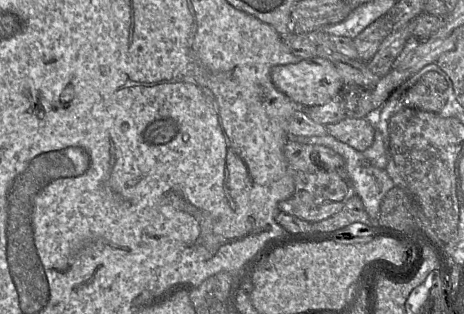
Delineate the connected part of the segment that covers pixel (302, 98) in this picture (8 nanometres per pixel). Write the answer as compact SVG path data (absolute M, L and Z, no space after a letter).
M313 57L271 69L274 86L298 106L324 105L334 98L345 82L328 60Z

